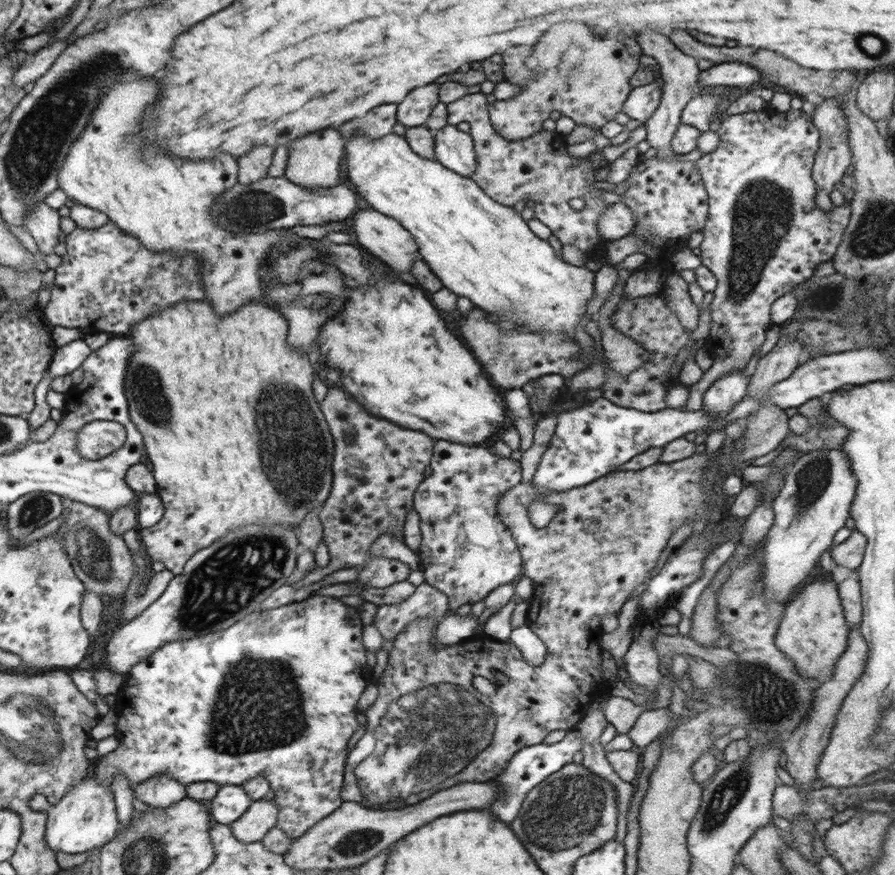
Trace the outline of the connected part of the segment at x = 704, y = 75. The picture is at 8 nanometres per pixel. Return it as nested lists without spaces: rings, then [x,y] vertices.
[[[722,62],[700,71],[700,85],[704,91],[726,87],[748,88],[758,83],[760,71],[742,62]]]

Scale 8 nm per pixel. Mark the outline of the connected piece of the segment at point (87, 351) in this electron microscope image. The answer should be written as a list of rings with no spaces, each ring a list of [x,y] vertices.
[[[84,338],[74,340],[59,349],[56,352],[55,360],[52,361],[51,369],[48,371],[49,377],[52,379],[78,370],[84,360],[93,352],[84,342]]]

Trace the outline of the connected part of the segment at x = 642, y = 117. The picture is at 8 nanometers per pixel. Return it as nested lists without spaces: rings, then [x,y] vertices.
[[[656,81],[634,88],[624,102],[622,112],[630,119],[637,120],[643,124],[652,117],[659,108],[662,99],[662,89]]]

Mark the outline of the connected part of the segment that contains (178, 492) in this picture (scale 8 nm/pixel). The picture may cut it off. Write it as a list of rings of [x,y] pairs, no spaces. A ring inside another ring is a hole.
[[[263,298],[260,301],[247,302],[247,305],[236,309],[234,314],[228,313],[222,318],[212,308],[213,306],[206,300],[180,301],[167,309],[162,309],[159,313],[149,314],[149,317],[136,323],[126,334],[122,334],[132,341],[134,349],[124,375],[124,394],[128,403],[129,417],[143,436],[148,460],[152,462],[151,473],[157,484],[156,494],[161,498],[165,508],[164,516],[158,524],[139,529],[141,546],[149,564],[162,562],[175,576],[183,574],[186,562],[195,552],[210,546],[226,532],[240,528],[244,524],[254,524],[254,522],[292,524],[293,529],[297,530],[299,522],[308,512],[324,504],[333,483],[335,442],[325,416],[320,412],[320,404],[312,392],[312,381],[316,377],[314,368],[308,356],[302,356],[290,346],[287,318],[284,318],[283,313],[276,310],[276,307],[266,303]]]

